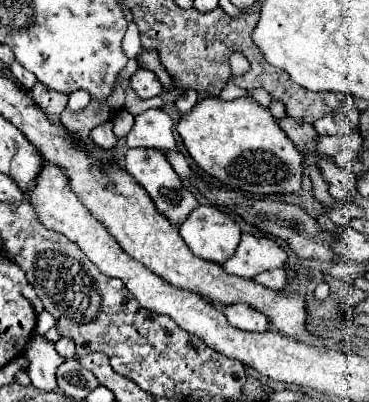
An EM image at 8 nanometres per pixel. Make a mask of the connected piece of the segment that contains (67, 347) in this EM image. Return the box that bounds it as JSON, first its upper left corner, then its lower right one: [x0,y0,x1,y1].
[55,338,75,358]

